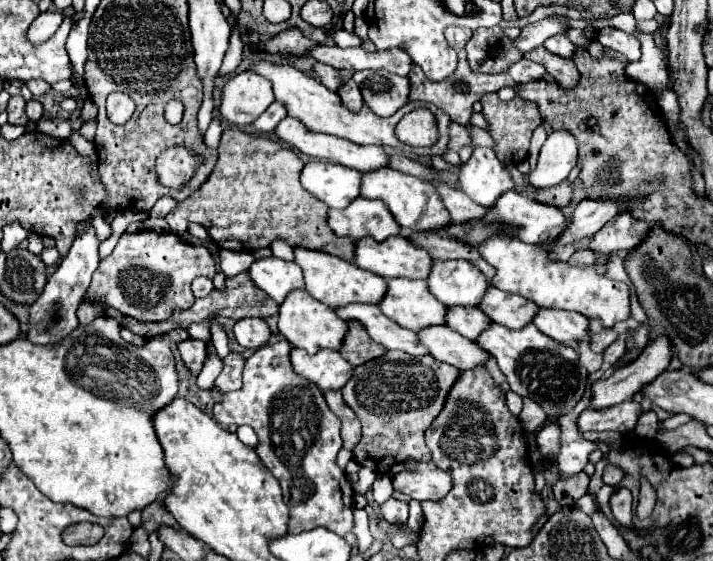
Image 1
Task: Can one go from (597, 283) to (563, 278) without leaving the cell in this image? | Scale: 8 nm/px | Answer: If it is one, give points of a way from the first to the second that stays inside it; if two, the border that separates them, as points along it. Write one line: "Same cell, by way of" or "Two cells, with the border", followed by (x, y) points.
Same cell, by way of (580, 283)

